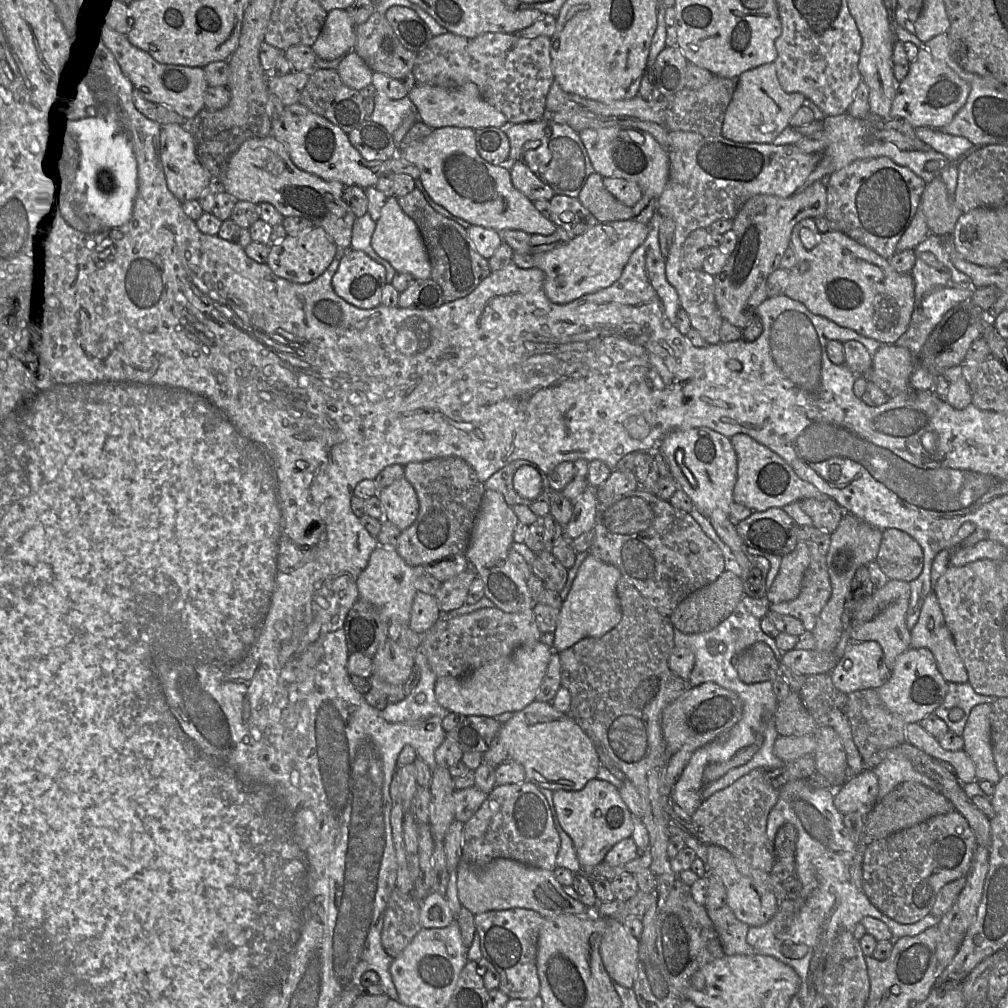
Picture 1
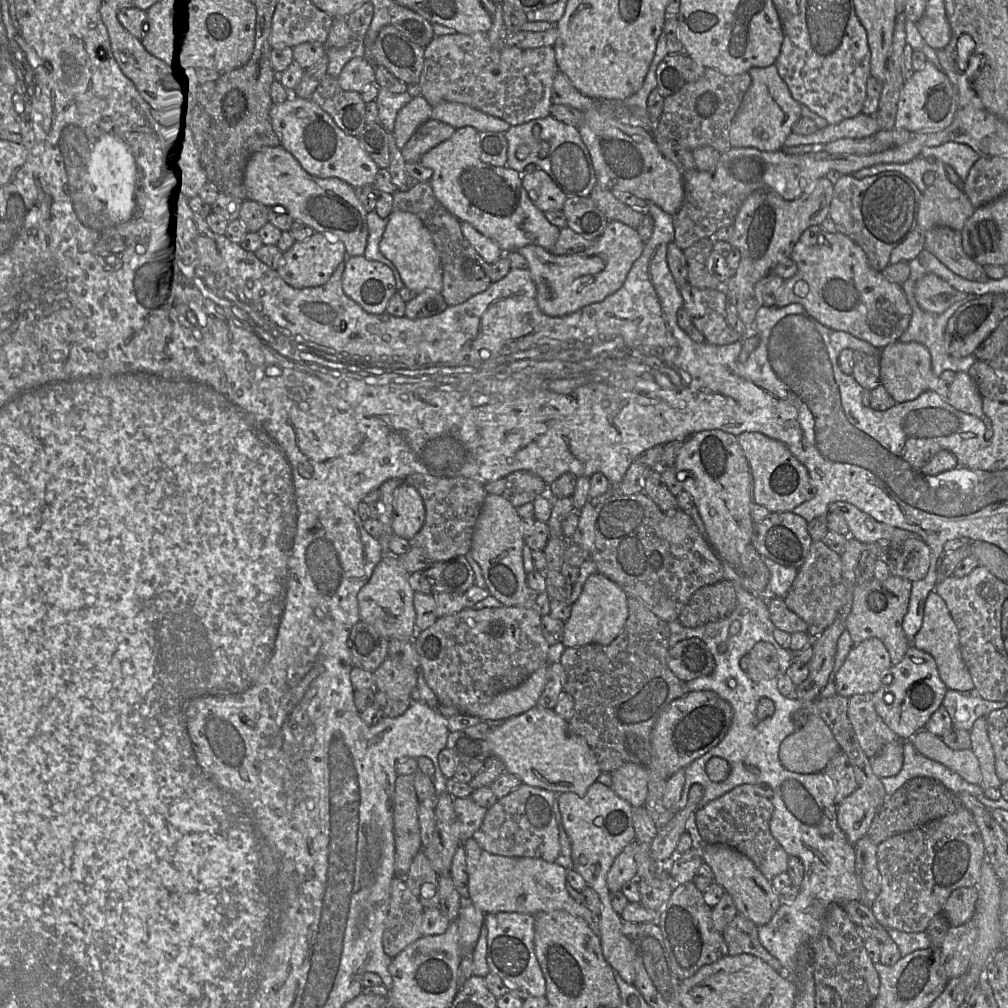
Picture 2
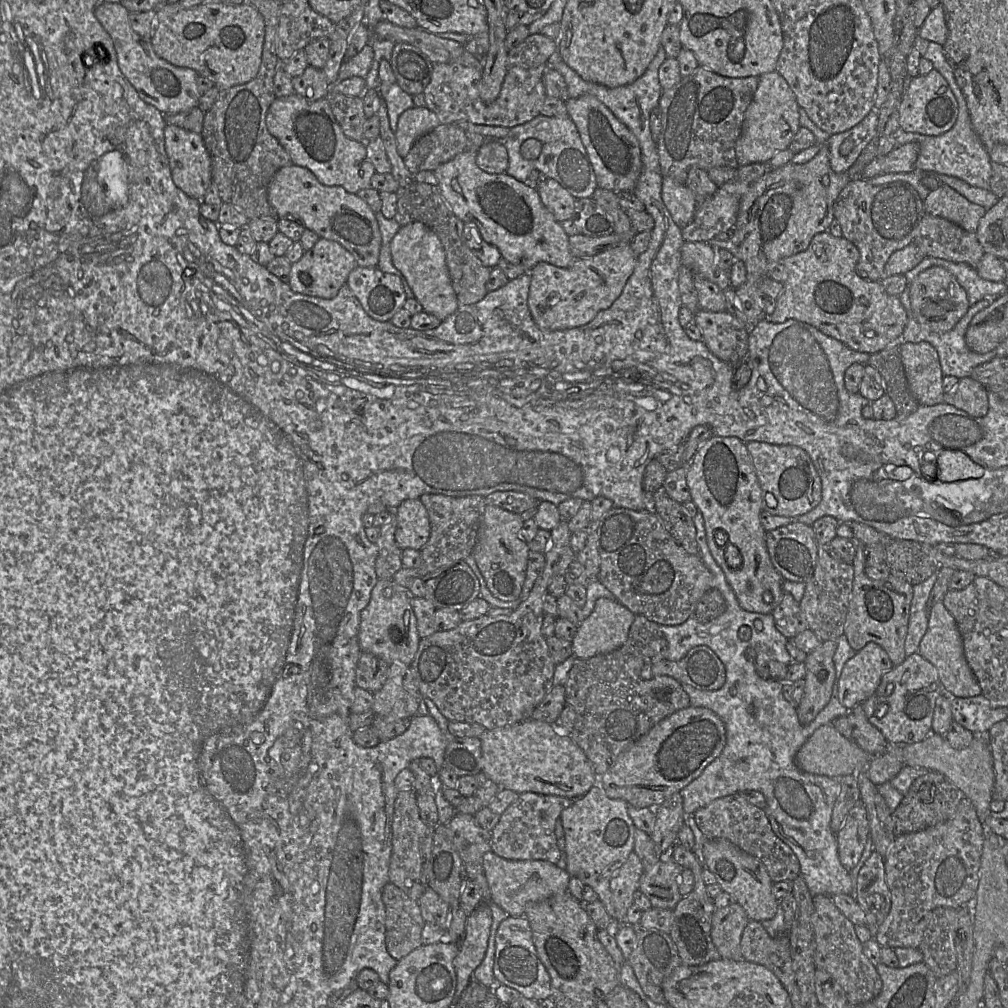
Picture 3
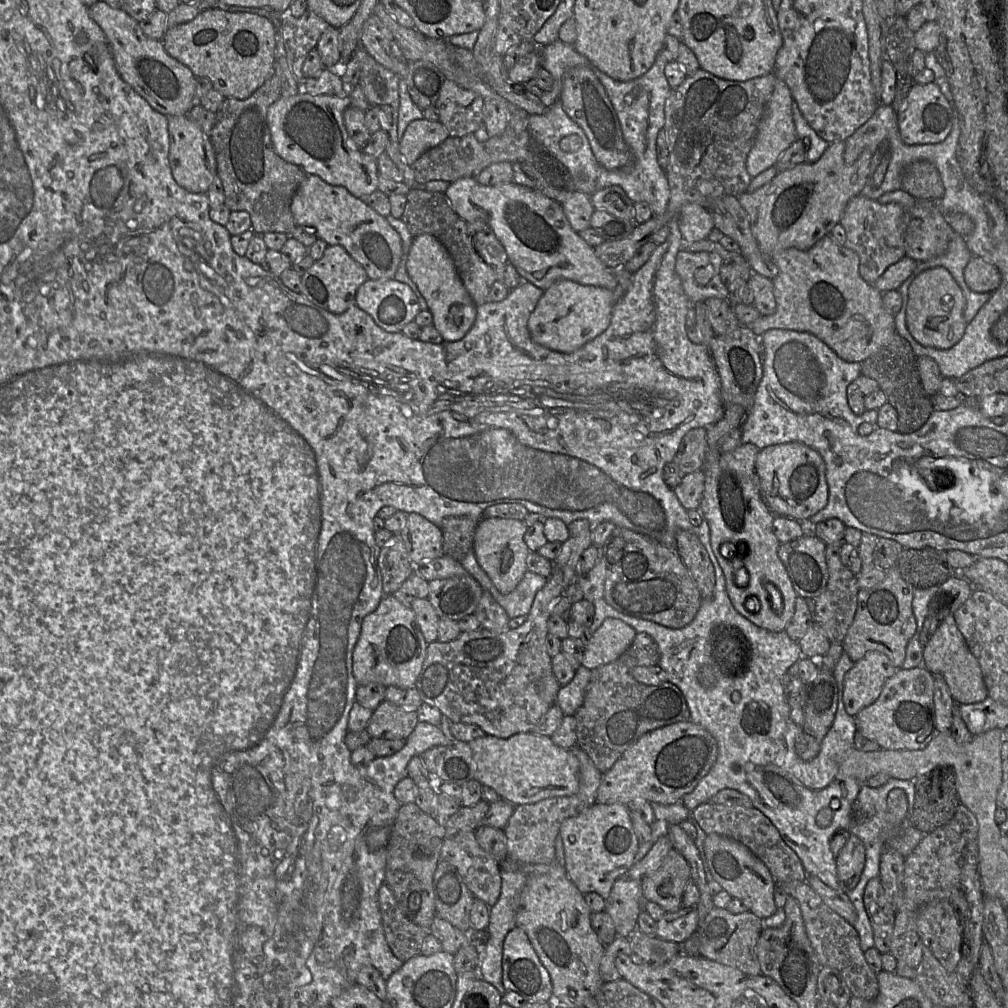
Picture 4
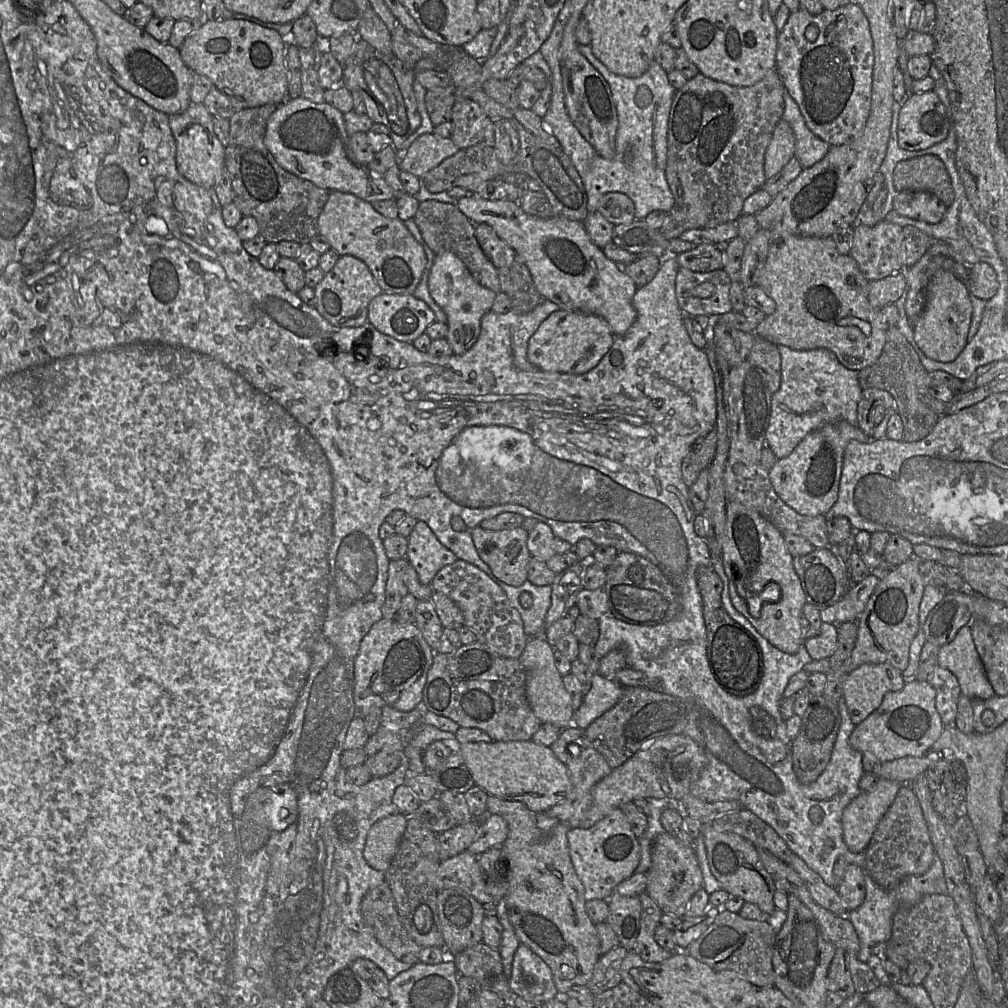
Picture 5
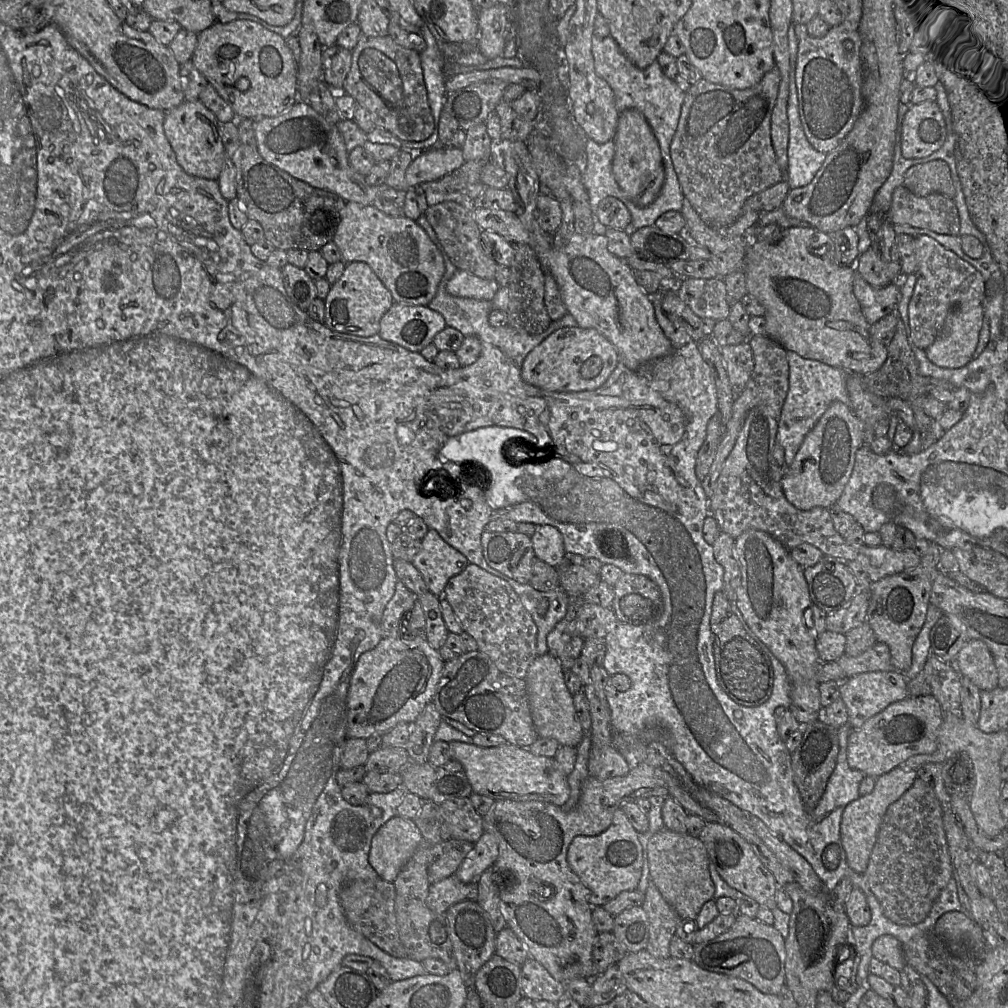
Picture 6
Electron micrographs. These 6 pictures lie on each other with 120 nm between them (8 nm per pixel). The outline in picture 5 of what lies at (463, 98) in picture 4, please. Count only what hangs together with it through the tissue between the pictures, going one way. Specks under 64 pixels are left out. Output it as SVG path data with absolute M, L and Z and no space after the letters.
M457 99L452 108L451 141L464 149L483 142L484 121L487 115L479 104L471 99Z

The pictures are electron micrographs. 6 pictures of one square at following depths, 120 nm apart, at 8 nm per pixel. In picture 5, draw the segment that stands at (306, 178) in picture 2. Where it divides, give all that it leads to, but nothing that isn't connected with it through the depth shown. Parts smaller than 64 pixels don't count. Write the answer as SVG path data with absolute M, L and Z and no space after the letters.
M330 191L318 217L317 226L318 234L328 241L331 249L339 256L354 256L368 266L383 293L413 295L426 269L427 257L423 246L414 238L404 221L381 215L373 208L371 202L362 200L351 193Z

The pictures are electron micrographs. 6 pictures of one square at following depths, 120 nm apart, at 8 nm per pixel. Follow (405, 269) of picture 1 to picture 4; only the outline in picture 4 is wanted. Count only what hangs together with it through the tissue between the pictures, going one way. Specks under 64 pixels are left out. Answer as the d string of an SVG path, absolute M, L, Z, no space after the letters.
M421 234L414 237L405 258L407 273L417 285L433 317L434 327L446 342L462 339L473 326L477 305L460 279L454 261L446 247L433 235Z

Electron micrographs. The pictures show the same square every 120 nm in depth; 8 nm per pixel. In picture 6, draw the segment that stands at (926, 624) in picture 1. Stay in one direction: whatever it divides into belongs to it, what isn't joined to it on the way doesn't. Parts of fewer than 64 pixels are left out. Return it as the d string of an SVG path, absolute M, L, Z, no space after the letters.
M968 640L959 651L954 666L963 679L971 681L980 690L998 687L998 672L993 654L981 640Z

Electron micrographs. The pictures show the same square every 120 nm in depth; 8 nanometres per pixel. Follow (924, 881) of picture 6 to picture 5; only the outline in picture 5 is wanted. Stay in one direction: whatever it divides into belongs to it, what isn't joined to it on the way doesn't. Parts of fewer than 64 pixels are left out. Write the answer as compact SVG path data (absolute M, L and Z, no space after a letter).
M902 785L893 803L880 819L864 851L867 872L884 890L896 889L908 876L925 874L935 859L935 850L919 800L910 785Z

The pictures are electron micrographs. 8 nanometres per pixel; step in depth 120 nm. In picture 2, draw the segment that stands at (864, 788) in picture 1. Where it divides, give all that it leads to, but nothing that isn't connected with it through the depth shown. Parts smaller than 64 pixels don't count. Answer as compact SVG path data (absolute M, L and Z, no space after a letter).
M858 788L836 806L837 823L850 844L867 835L880 804L866 790Z

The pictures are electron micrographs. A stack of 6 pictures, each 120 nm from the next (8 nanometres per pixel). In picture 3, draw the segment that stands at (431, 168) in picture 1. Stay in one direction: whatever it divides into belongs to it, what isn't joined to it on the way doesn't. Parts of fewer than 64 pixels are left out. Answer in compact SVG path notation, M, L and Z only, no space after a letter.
M466 132L466 135L468 149L434 170L441 195L453 213L463 222L474 222L485 241L497 247L504 259L522 266L526 272L539 262L547 262L561 268L570 266L576 258L570 251L569 236L560 222L543 205L534 184L520 182L507 173L491 174L480 169L476 164L476 157L486 138L479 133Z

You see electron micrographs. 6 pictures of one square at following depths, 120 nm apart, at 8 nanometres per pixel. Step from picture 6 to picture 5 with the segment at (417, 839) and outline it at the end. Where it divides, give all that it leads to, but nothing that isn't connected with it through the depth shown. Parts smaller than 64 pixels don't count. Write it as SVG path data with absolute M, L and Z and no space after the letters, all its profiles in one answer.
M396 813L372 825L363 850L363 856L372 868L383 873L389 868L405 832L407 819L407 816Z

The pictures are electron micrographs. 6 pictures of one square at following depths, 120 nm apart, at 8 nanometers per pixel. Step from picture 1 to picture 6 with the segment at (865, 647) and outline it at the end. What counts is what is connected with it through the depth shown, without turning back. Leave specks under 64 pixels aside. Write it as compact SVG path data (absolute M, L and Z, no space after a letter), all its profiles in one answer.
M897 670L861 673L840 682L840 697L852 729L860 728L890 704L909 697L907 683L905 674Z

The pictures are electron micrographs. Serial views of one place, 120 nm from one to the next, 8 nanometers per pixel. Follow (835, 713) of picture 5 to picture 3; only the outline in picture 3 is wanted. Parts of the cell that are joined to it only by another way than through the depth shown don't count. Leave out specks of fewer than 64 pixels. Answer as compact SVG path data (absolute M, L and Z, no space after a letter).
M828 640L807 655L804 694L797 708L798 719L802 725L814 721L831 699L836 648L837 640Z

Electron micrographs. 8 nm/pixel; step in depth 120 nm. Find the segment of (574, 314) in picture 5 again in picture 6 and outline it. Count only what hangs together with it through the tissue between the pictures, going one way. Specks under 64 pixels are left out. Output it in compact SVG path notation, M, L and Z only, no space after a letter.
M562 327L550 333L525 358L522 379L535 387L561 393L582 392L601 387L620 363L615 346L593 328Z

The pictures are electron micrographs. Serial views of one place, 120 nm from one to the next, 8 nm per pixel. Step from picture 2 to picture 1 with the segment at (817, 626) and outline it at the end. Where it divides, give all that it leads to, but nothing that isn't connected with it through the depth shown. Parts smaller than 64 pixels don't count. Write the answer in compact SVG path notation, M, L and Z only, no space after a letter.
M808 542L810 563L805 571L801 591L792 601L771 604L769 610L799 619L806 631L812 632L817 619L831 597L832 588L826 563L826 555Z

